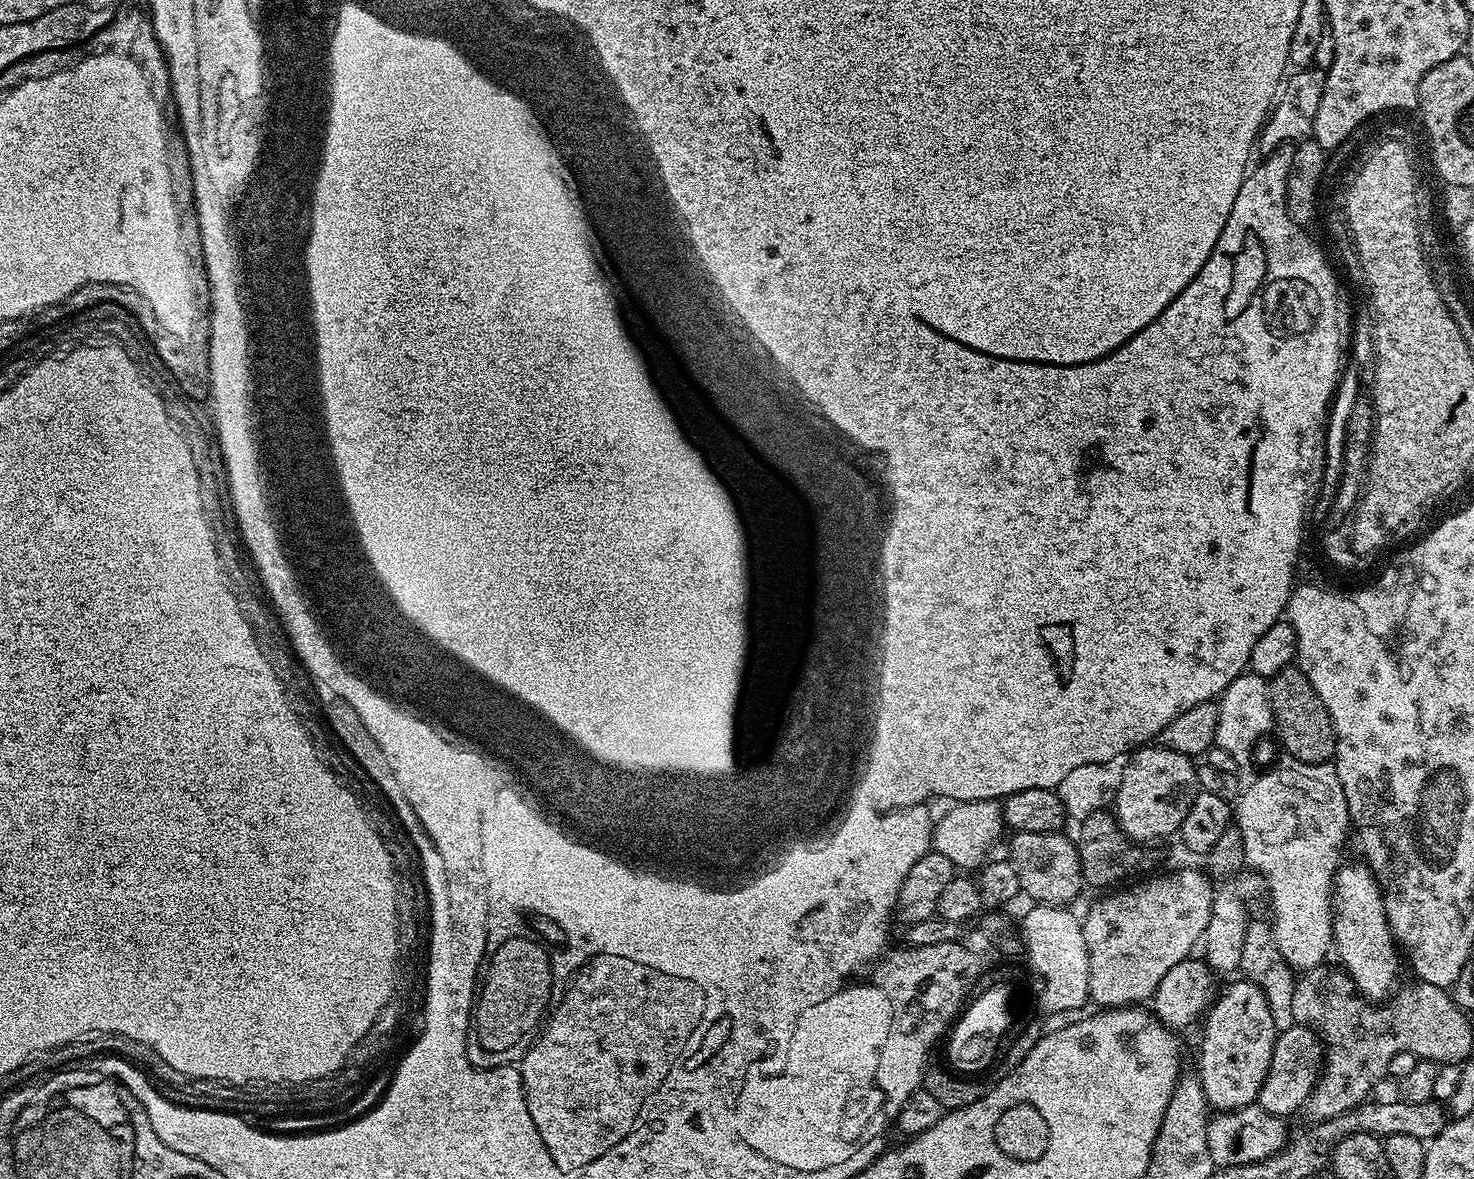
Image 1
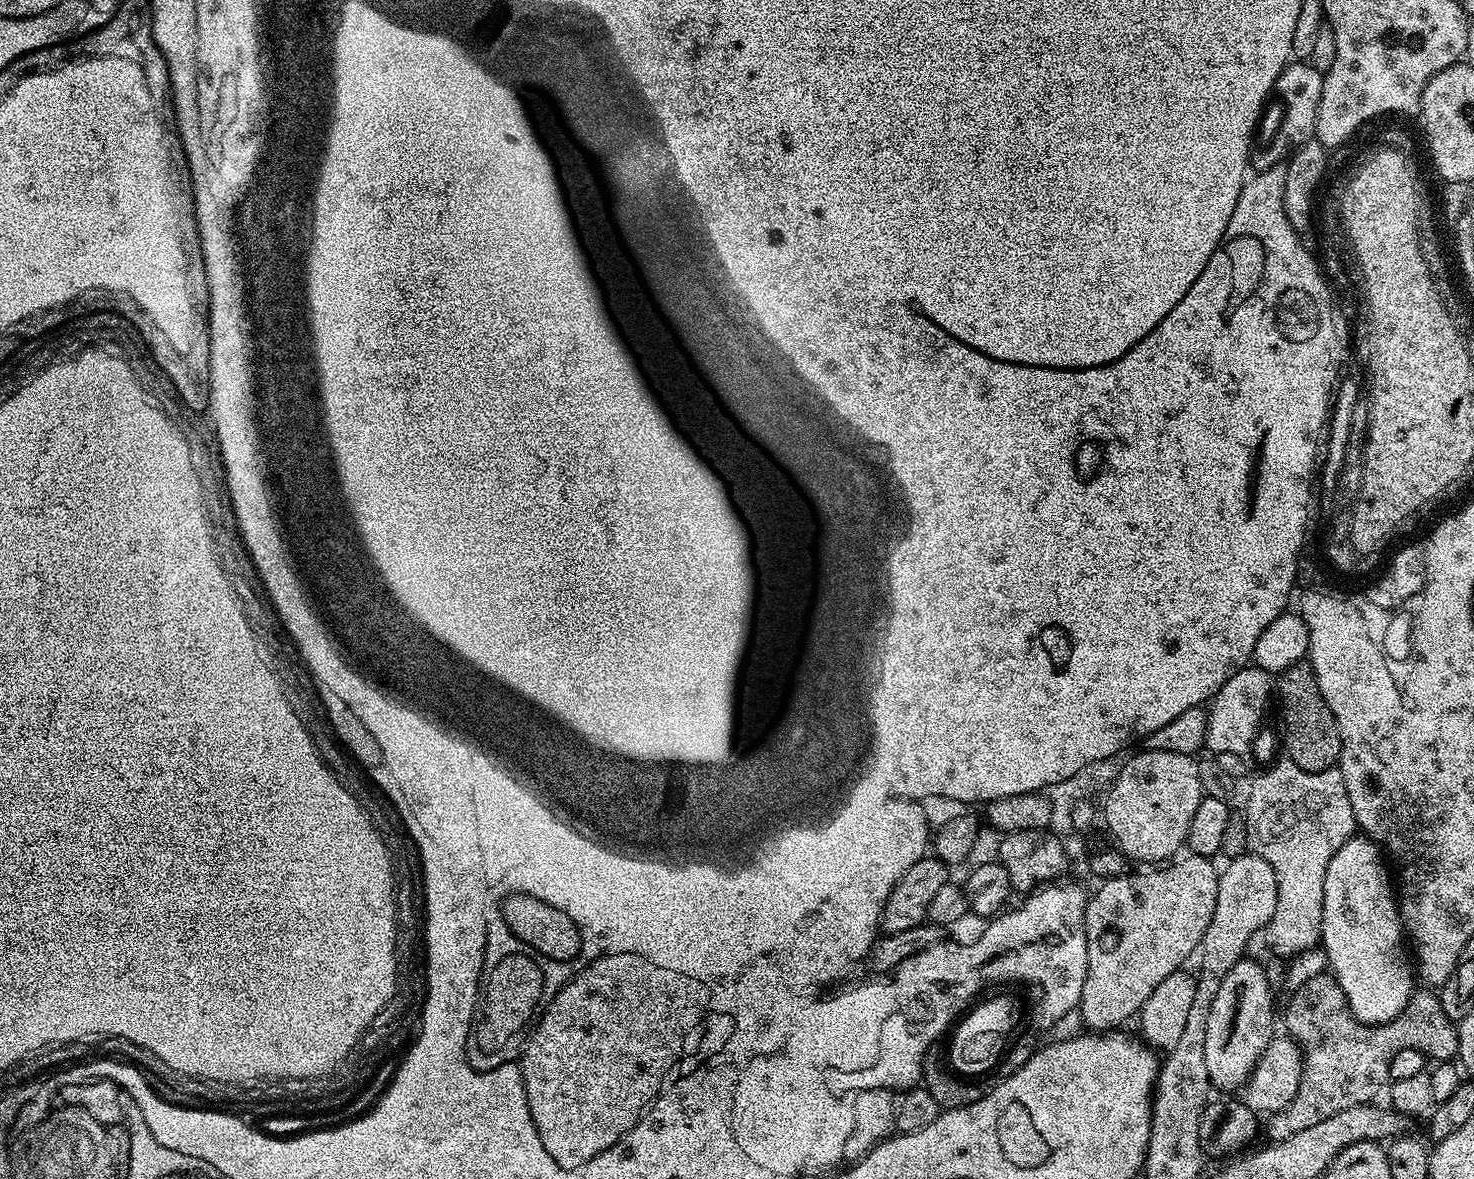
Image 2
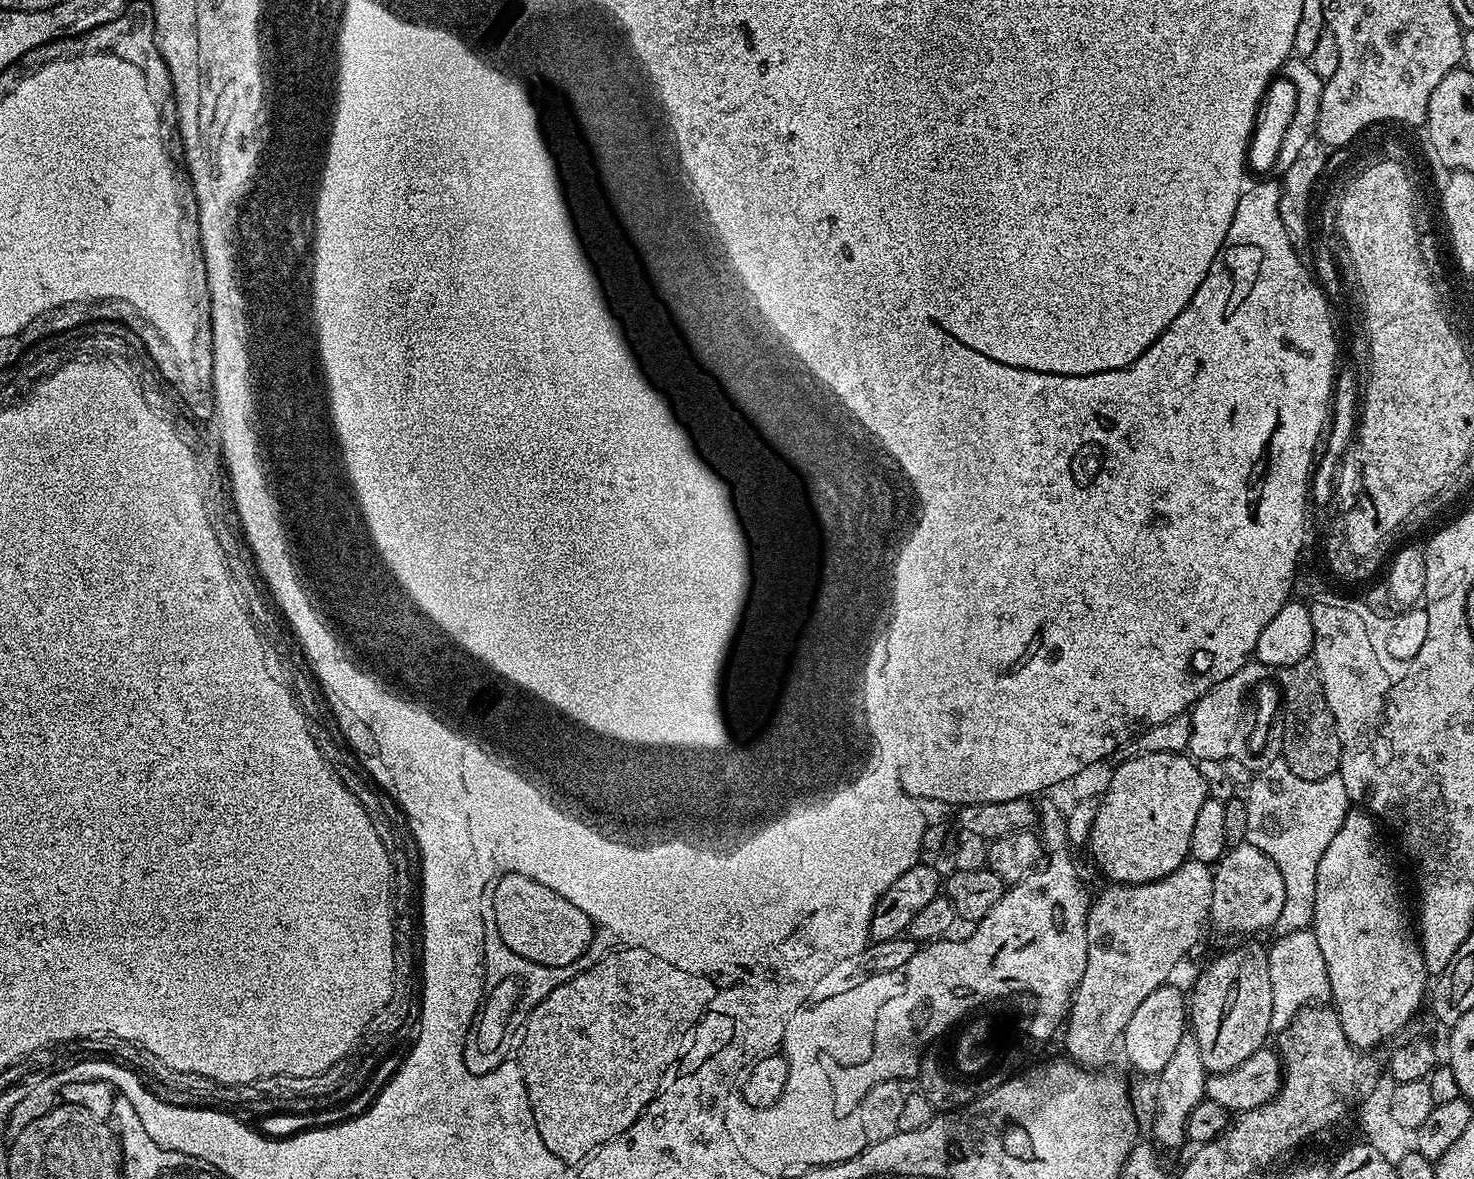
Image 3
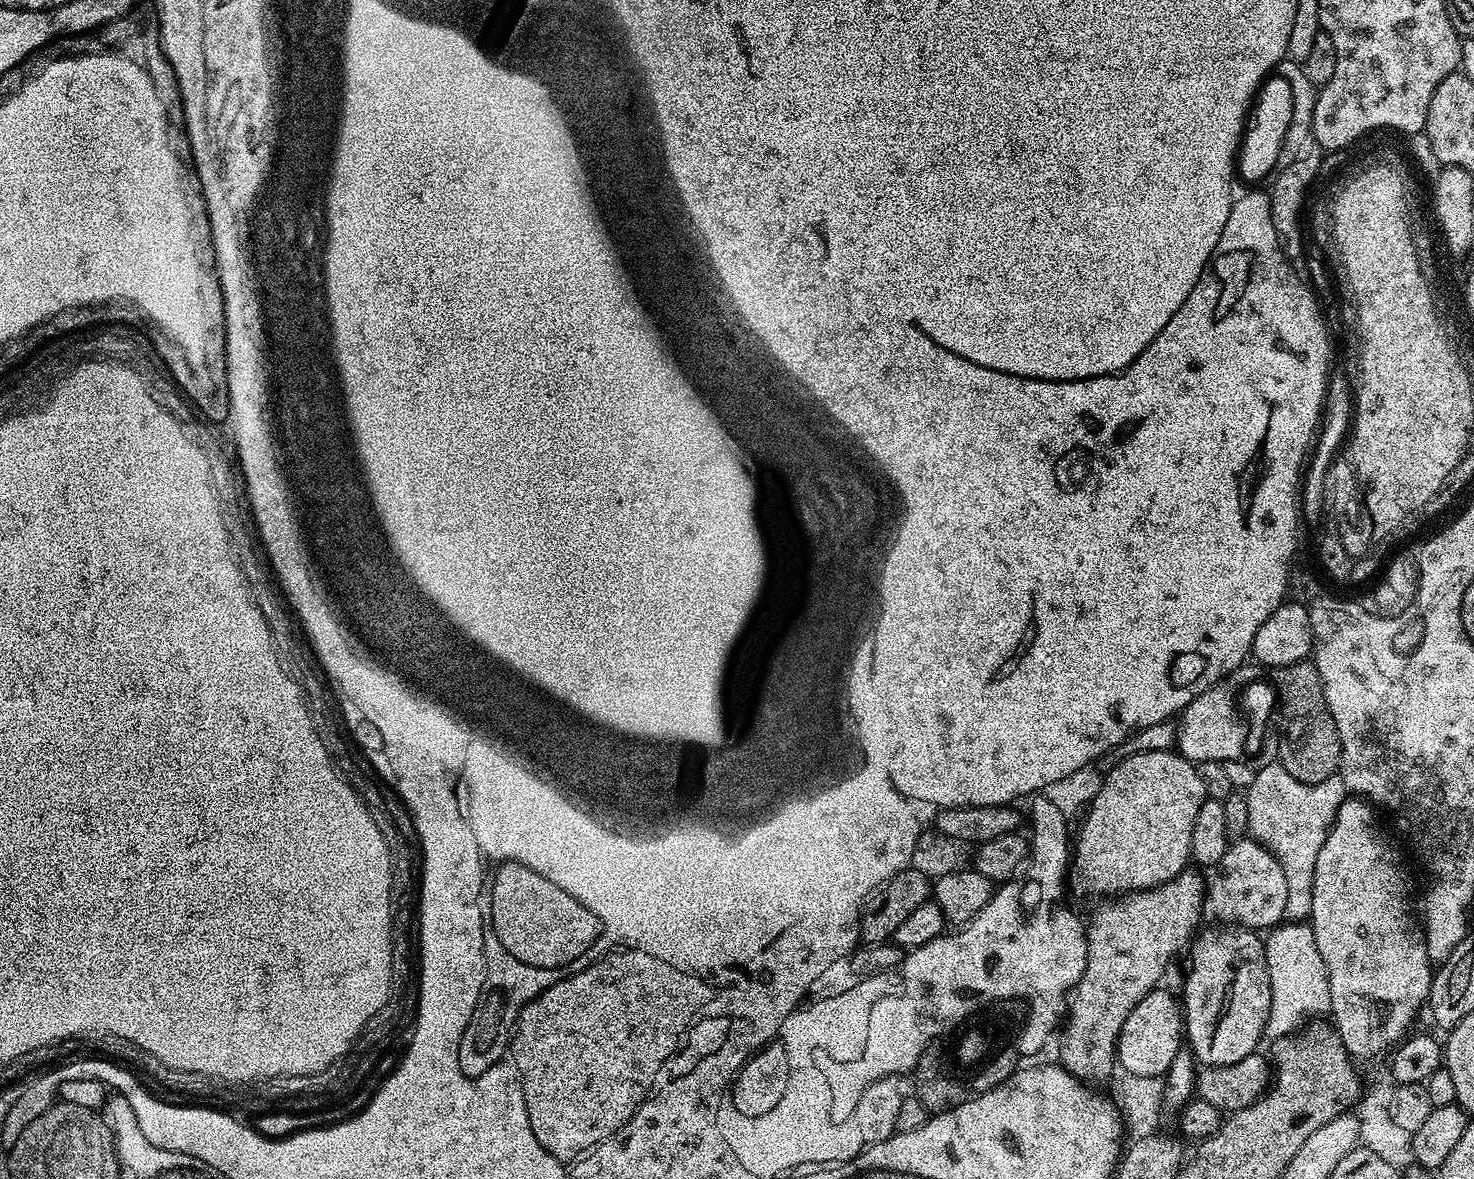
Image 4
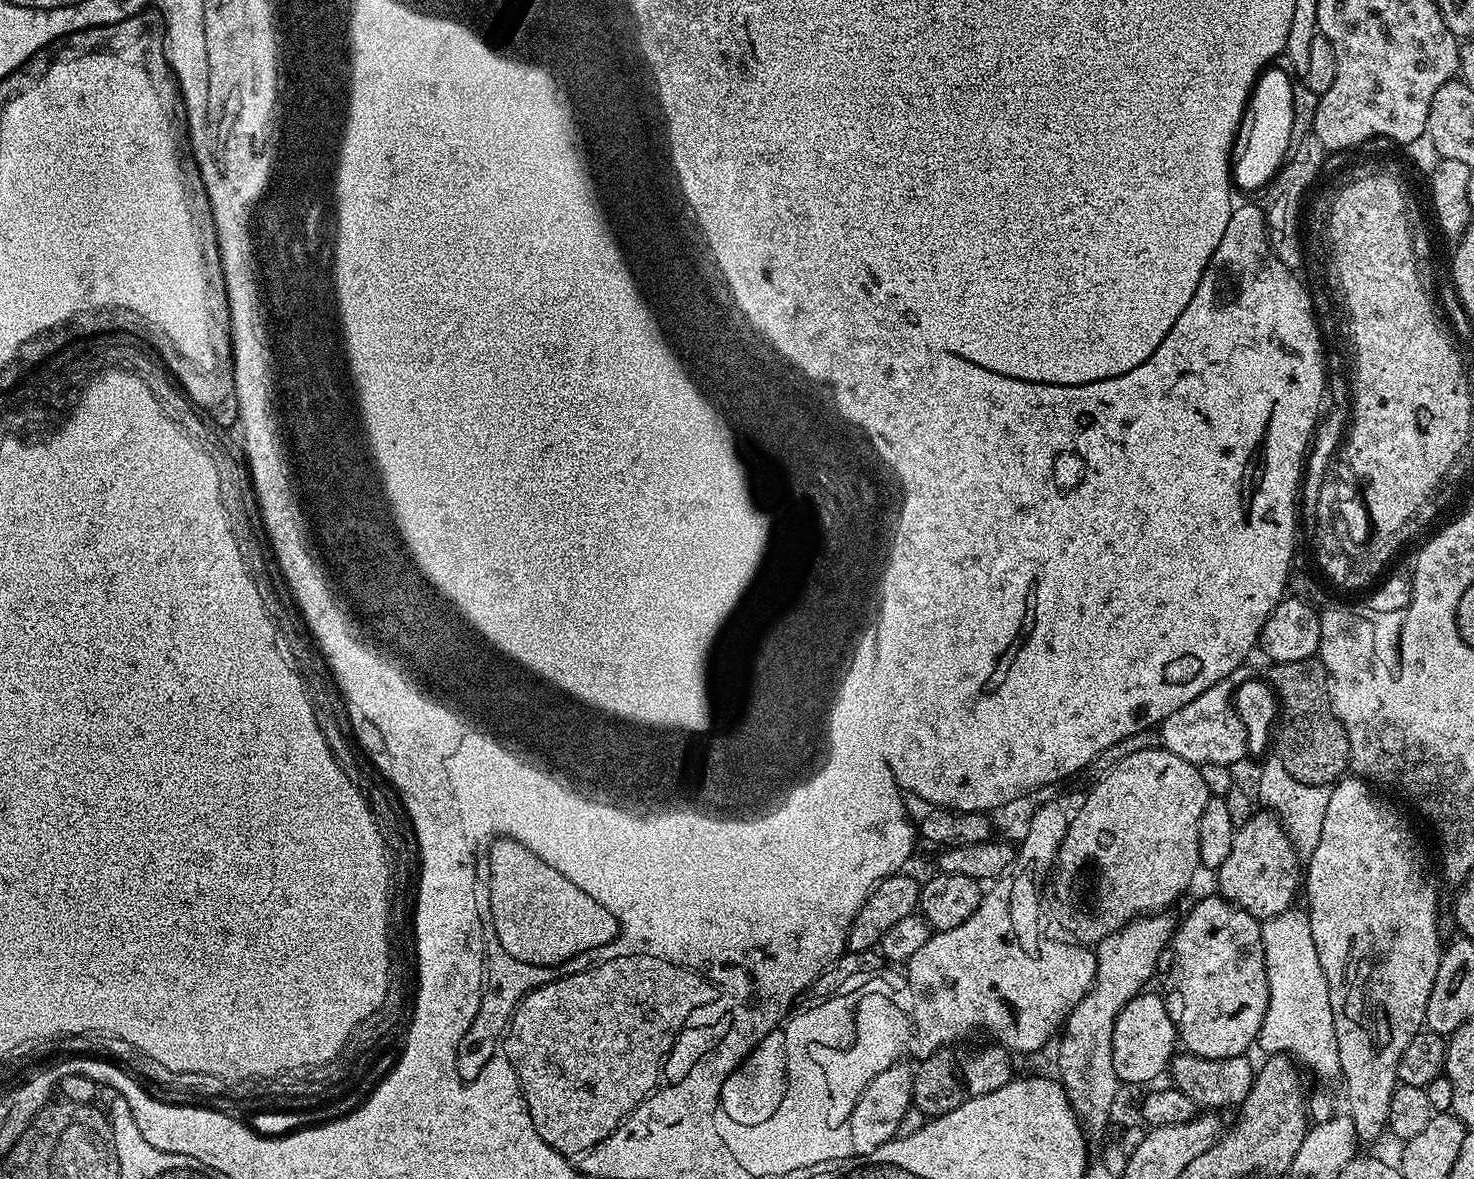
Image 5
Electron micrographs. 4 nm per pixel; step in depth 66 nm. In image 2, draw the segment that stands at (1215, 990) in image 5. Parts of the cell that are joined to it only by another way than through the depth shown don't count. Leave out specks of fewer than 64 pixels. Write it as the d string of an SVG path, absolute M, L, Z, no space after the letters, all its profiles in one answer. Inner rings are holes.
M1243 958L1230 970L1215 995L1213 1005L1210 1006L1210 1018L1206 1027L1206 1067L1209 1070L1209 1082L1213 1089L1221 1088L1221 1093L1232 1094L1235 1090L1243 1089L1248 1081L1248 1075L1254 1070L1258 1058L1266 1050L1266 1046L1274 1039L1272 1032L1272 988L1268 985L1268 976L1264 968L1256 960Z

